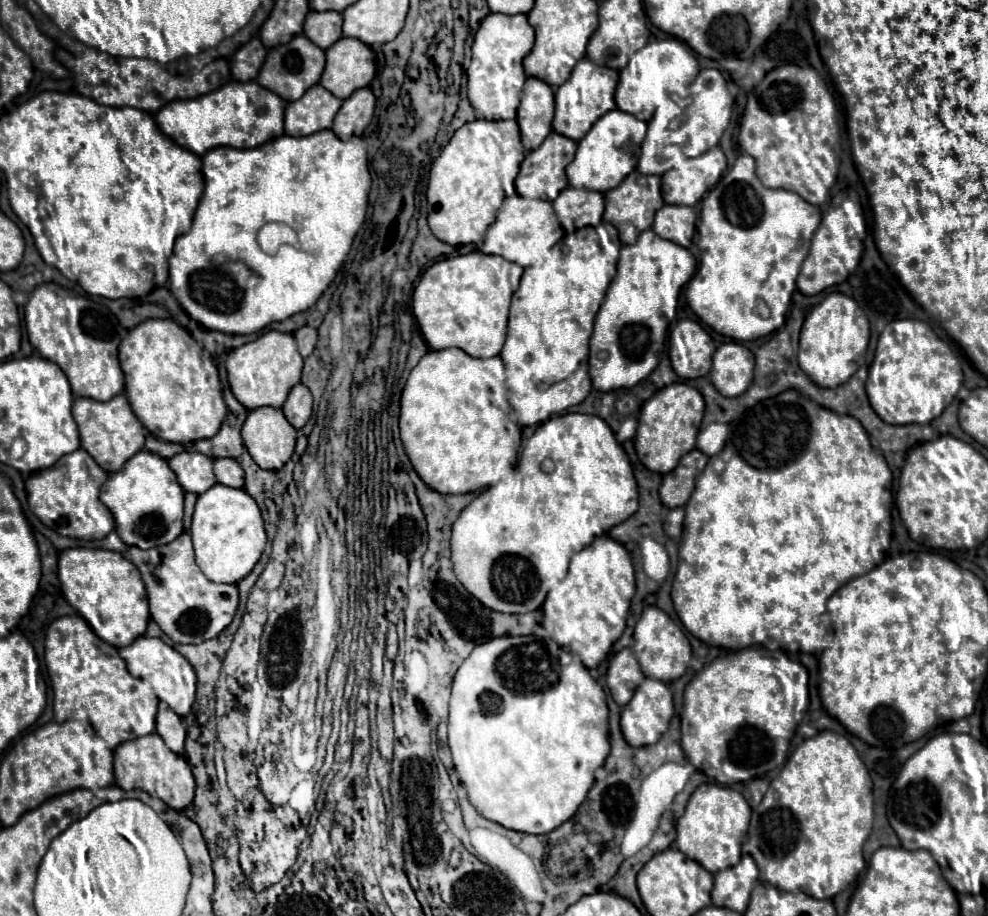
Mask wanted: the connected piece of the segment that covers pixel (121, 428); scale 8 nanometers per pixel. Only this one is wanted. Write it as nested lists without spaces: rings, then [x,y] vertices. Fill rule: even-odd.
[[[115,395],[111,401],[105,401],[105,403],[93,401],[93,399],[75,399],[73,419],[79,427],[81,447],[107,473],[115,473],[117,469],[121,469],[121,465],[125,465],[125,461],[133,457],[133,453],[141,451],[145,445],[145,427],[131,411],[125,395]]]

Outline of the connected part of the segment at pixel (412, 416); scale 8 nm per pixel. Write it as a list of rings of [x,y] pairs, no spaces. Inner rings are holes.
[[[461,349],[429,351],[405,383],[400,405],[400,438],[417,475],[431,489],[441,494],[471,493],[495,485],[511,467],[515,467],[524,427],[519,426],[513,417],[500,353],[491,358],[475,359]]]

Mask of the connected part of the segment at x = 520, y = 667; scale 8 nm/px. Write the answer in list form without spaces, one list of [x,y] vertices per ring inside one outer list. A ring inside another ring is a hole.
[[[533,635],[529,637],[495,637],[483,645],[477,645],[473,653],[463,661],[459,667],[453,687],[451,687],[451,698],[449,701],[449,750],[455,771],[459,773],[461,785],[465,785],[465,791],[469,795],[471,805],[489,821],[495,821],[507,829],[521,831],[521,833],[533,833],[533,835],[545,835],[553,829],[557,829],[561,823],[571,819],[577,811],[577,807],[587,797],[587,791],[591,789],[595,781],[595,771],[605,763],[605,757],[609,755],[609,723],[607,723],[607,701],[601,685],[589,675],[587,667],[573,657],[571,653],[563,651],[555,643],[545,643]]]

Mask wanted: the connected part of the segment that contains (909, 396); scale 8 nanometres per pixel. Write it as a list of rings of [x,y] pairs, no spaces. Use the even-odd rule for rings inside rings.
[[[901,319],[901,321],[891,321],[885,331],[879,335],[875,359],[869,367],[869,377],[867,377],[867,397],[875,413],[889,425],[907,425],[907,423],[919,423],[927,425],[935,417],[943,413],[943,409],[953,401],[955,393],[959,391],[963,383],[963,373],[961,365],[951,351],[951,347],[941,341],[933,329],[919,321],[919,319]]]

